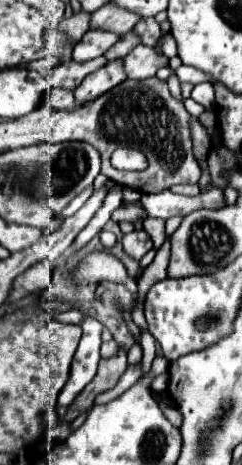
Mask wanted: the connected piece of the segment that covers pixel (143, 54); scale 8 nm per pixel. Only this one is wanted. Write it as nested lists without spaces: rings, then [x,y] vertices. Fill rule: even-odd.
[[[137,45],[129,55],[123,57],[123,69],[127,73],[127,79],[147,79],[157,73],[159,67],[167,65],[167,57],[157,55],[155,49]]]

